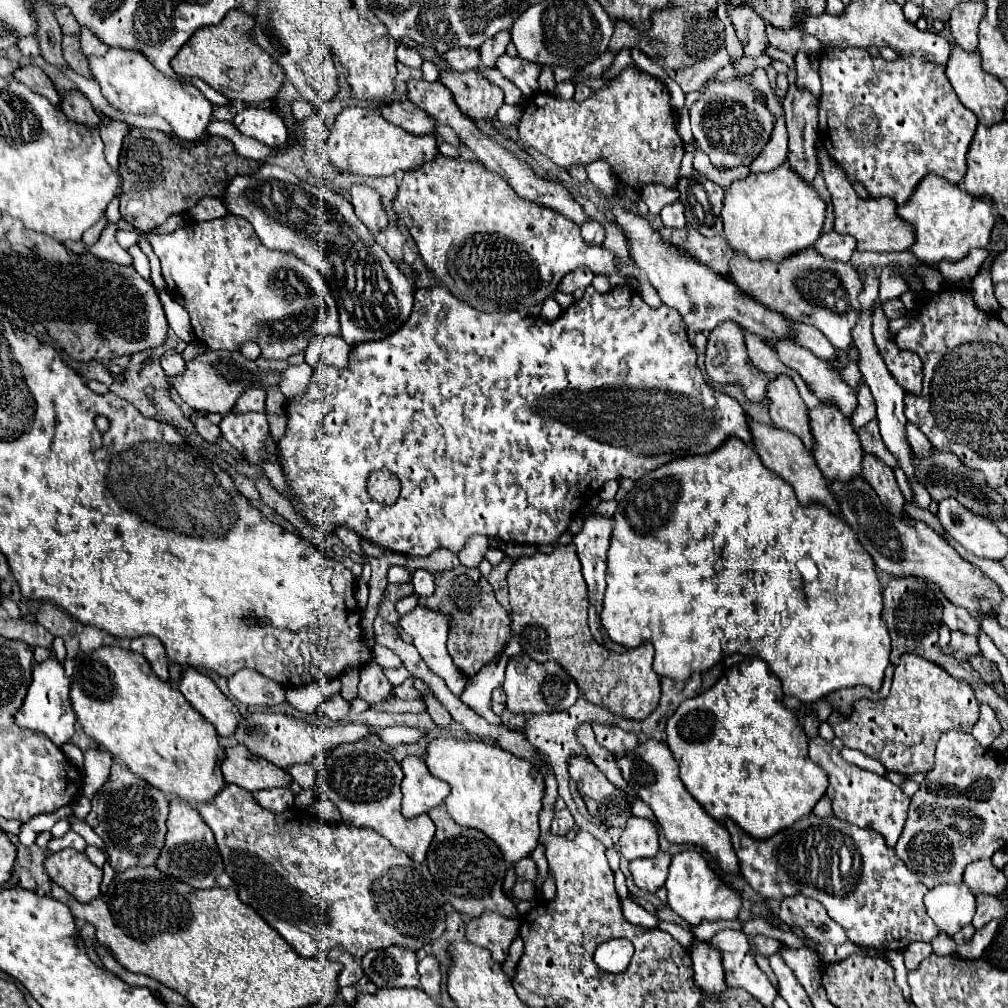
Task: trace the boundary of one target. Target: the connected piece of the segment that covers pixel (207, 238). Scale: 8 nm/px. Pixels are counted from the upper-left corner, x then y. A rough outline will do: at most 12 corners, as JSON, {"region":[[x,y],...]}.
{"region":[[226,215],[148,233],[212,351],[304,353],[338,307],[320,273]]}

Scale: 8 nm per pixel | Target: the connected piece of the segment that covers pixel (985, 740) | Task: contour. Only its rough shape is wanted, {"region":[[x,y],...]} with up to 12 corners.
{"region":[[980,703],[980,717],[972,729],[980,745],[990,747],[1002,727],[994,709]]}

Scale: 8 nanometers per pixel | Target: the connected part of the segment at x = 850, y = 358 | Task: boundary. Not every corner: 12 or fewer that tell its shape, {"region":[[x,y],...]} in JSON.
{"region":[[856,345],[838,351],[836,359],[826,361],[834,371],[842,371],[848,363],[860,363]]}

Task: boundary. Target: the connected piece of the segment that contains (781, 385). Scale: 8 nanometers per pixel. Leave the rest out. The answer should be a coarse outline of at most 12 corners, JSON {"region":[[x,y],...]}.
{"region":[[794,381],[768,387],[774,427],[798,435],[812,451],[810,415]]}

